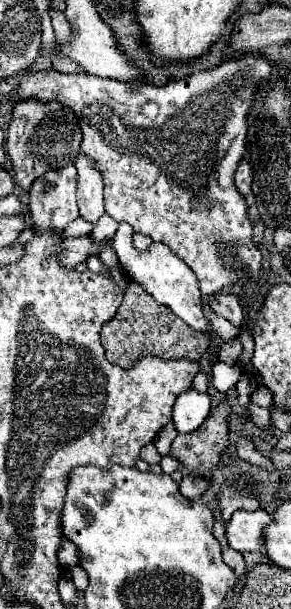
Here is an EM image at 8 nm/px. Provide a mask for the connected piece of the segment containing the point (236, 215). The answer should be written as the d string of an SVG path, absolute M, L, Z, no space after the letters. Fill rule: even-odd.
M255 51L245 53L239 59L229 59L213 69L207 71L197 71L193 75L187 75L179 81L169 81L163 87L155 87L149 83L125 83L125 81L117 81L117 79L105 79L105 77L97 77L97 75L87 75L87 73L59 73L55 69L37 69L37 73L25 73L25 77L19 77L20 85L16 92L20 100L28 98L36 98L39 101L57 101L69 109L73 109L75 117L81 121L81 131L83 131L83 143L81 143L81 151L89 157L93 157L97 161L97 169L103 173L103 181L105 181L105 211L115 219L115 221L127 221L135 233L143 233L149 235L153 241L159 241L163 245L167 245L179 259L183 259L197 275L199 279L199 289L203 295L213 295L223 291L229 285L237 285L243 283L243 287L249 281L255 281L261 277L263 271L263 263L261 263L261 251L257 249L257 245L253 243L253 223L249 221L249 207L245 201L245 195L237 189L235 181L233 181L233 173L237 171L237 165L241 163L245 151L247 151L247 119L249 119L249 109L255 103L255 93L259 89L261 83L265 83L271 75L271 65L269 61Z

